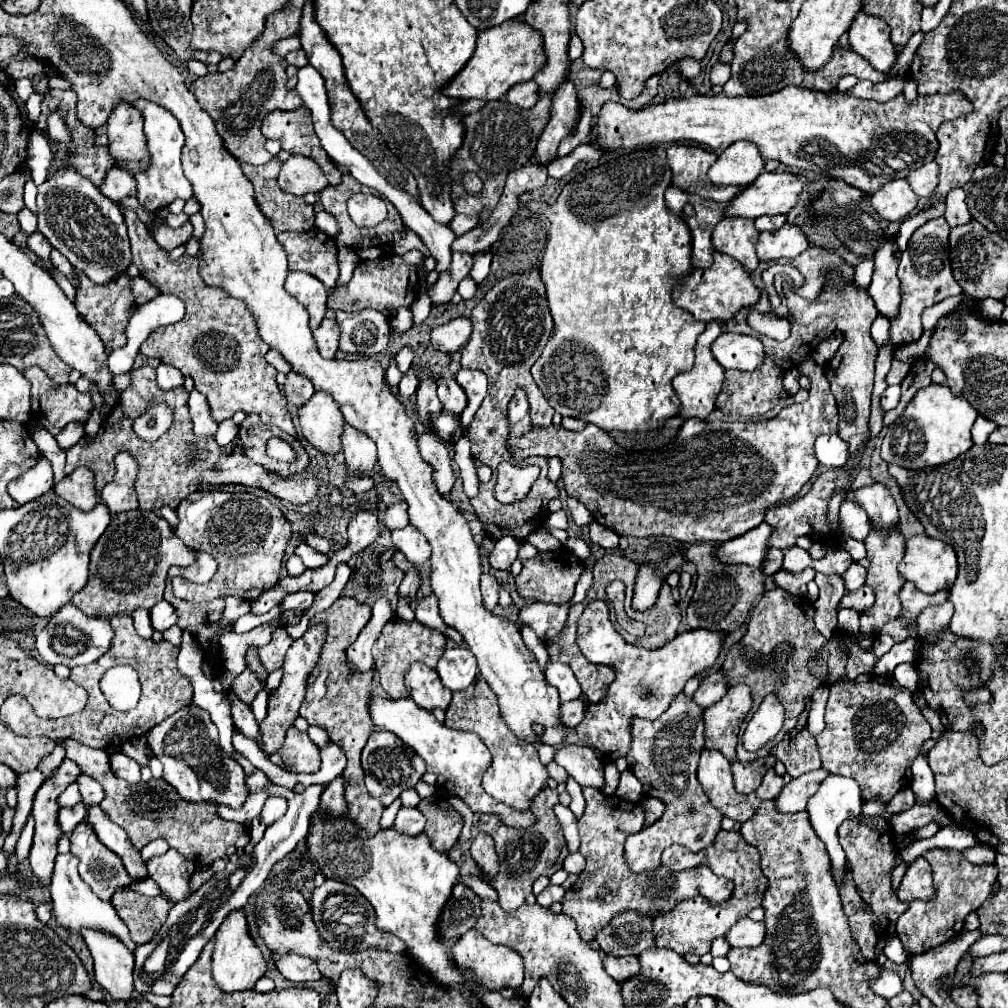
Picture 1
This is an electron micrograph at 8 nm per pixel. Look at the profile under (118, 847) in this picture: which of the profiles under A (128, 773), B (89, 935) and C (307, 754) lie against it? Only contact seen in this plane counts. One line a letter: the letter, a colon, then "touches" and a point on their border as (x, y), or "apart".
A: apart
B: apart
C: apart

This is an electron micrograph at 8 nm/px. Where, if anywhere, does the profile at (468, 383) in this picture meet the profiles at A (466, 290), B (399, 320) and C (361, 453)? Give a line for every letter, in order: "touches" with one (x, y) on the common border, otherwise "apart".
A: apart
B: apart
C: apart

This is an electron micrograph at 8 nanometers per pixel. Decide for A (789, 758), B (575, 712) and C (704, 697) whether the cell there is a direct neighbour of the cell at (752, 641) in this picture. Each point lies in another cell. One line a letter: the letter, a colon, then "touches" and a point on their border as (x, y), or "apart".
A: touches (792, 728)
B: apart
C: touches (725, 676)

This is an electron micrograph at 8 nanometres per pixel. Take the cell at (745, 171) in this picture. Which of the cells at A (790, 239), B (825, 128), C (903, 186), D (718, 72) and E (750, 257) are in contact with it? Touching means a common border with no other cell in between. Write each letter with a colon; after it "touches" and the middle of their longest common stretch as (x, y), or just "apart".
A: apart
B: touches (746, 140)
C: apart
D: apart
E: apart

